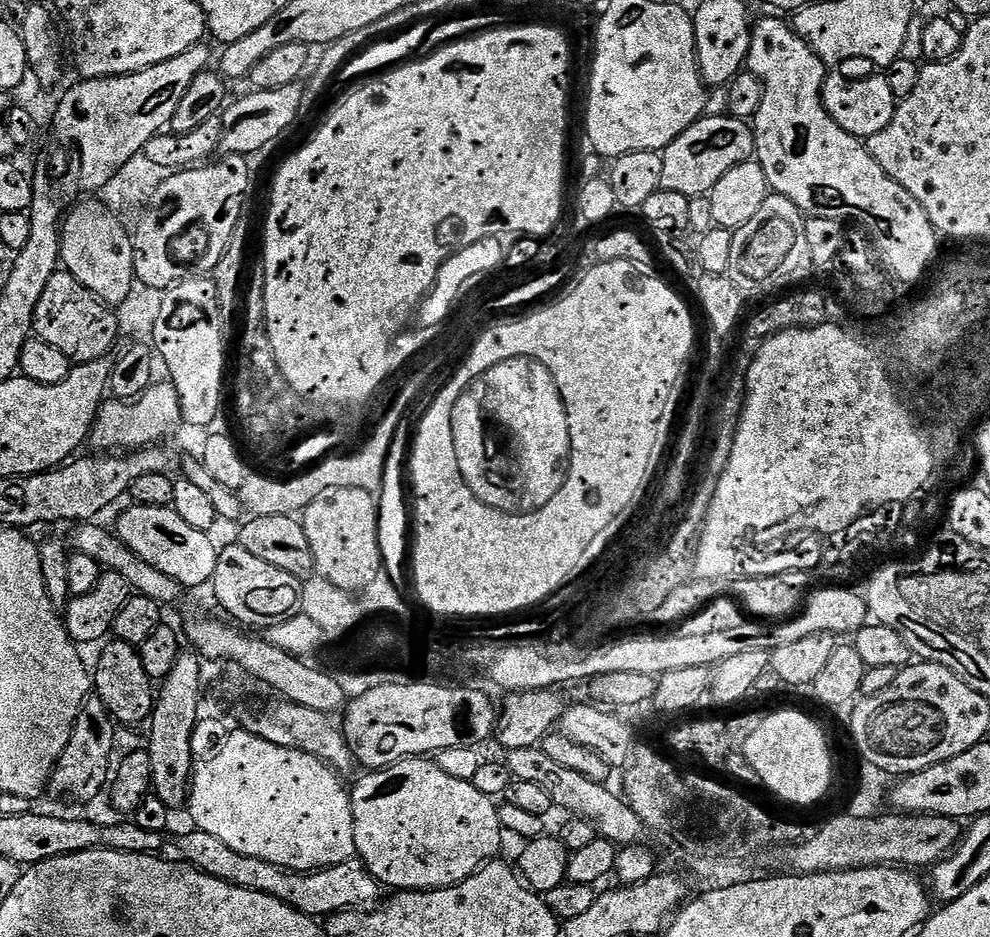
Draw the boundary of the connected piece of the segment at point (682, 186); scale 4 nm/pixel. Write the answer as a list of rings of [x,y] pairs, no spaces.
[[[701,116],[685,132],[678,134],[674,142],[662,153],[661,188],[674,190],[674,194],[708,196],[718,178],[734,166],[753,159],[756,150],[754,128],[747,120],[736,120],[732,116]]]

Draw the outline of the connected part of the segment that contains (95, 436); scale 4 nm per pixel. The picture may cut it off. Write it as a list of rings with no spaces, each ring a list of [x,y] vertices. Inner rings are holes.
[[[171,382],[163,383],[153,383],[152,387],[136,397],[134,402],[113,399],[105,403],[92,425],[91,443],[96,443],[100,447],[97,449],[100,450],[135,450],[159,445],[163,436],[168,436],[176,427],[181,427],[178,390]]]

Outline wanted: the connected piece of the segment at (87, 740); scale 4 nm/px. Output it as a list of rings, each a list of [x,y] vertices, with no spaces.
[[[94,694],[89,695],[74,722],[70,742],[66,742],[66,750],[62,750],[58,758],[56,769],[48,781],[47,791],[56,796],[65,796],[68,800],[92,800],[103,788],[105,791],[110,784],[110,765],[113,763],[112,751],[116,748],[116,731],[117,725],[108,715],[104,703]]]

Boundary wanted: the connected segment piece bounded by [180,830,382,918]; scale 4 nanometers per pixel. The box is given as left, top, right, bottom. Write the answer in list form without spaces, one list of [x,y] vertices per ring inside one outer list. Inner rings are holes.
[[[199,830],[191,831],[180,840],[180,852],[185,856],[181,857],[191,867],[239,888],[270,894],[307,916],[327,918],[334,912],[363,909],[363,904],[375,905],[381,899],[380,881],[370,874],[370,870],[358,858],[347,860],[333,868],[321,868],[319,872],[290,872],[282,866],[262,862],[262,858],[238,854],[238,850],[230,850],[226,842],[214,838],[214,834],[206,834]]]

